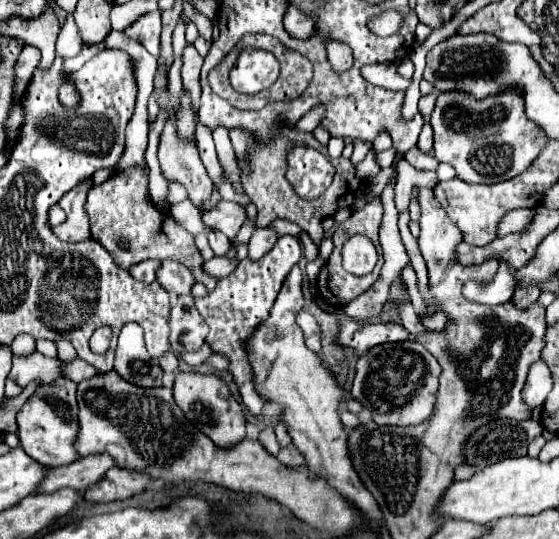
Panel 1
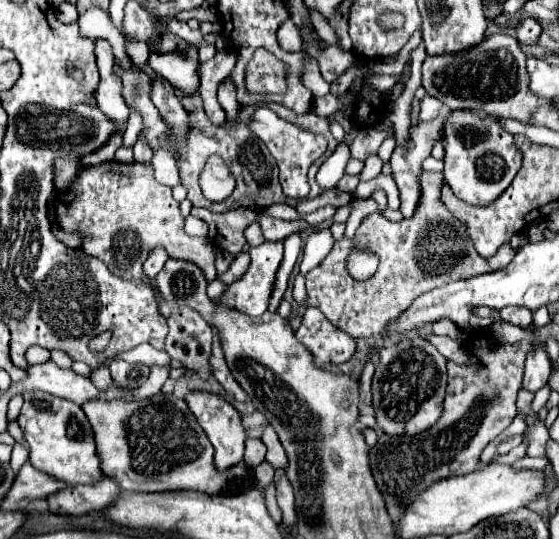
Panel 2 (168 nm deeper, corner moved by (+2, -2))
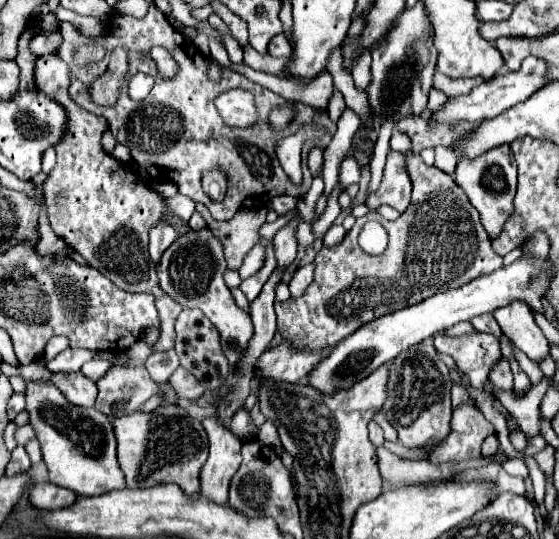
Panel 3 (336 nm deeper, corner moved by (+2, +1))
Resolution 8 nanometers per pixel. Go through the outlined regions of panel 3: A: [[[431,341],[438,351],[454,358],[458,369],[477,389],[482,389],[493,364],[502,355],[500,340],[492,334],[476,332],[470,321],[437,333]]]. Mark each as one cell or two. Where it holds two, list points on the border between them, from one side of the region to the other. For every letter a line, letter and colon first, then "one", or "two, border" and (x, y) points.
A: two, border (474, 331), (456, 336), (443, 333)

